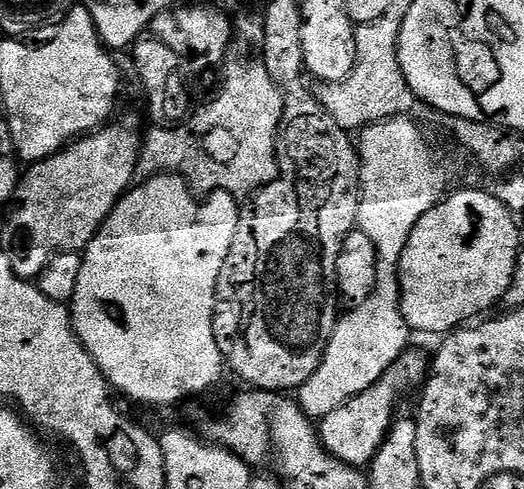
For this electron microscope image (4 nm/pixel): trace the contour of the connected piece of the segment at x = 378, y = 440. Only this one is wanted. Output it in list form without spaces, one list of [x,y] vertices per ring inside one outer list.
[[[415,348],[405,350],[404,355],[373,386],[366,388],[366,392],[354,396],[342,404],[342,408],[319,419],[320,443],[338,460],[357,468],[367,467],[386,441],[386,435],[393,425],[392,398],[400,398],[411,390],[419,391],[427,379],[429,369],[429,355]]]

